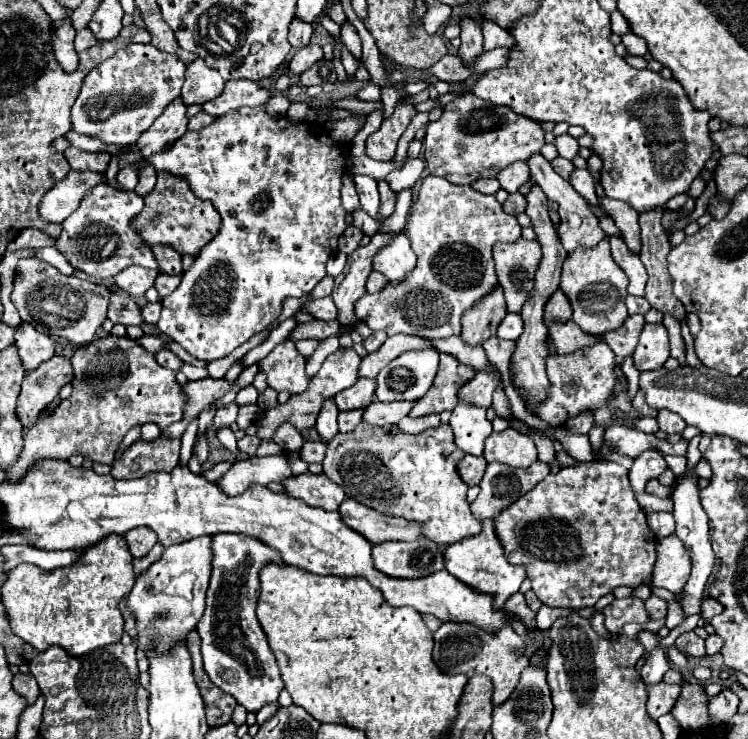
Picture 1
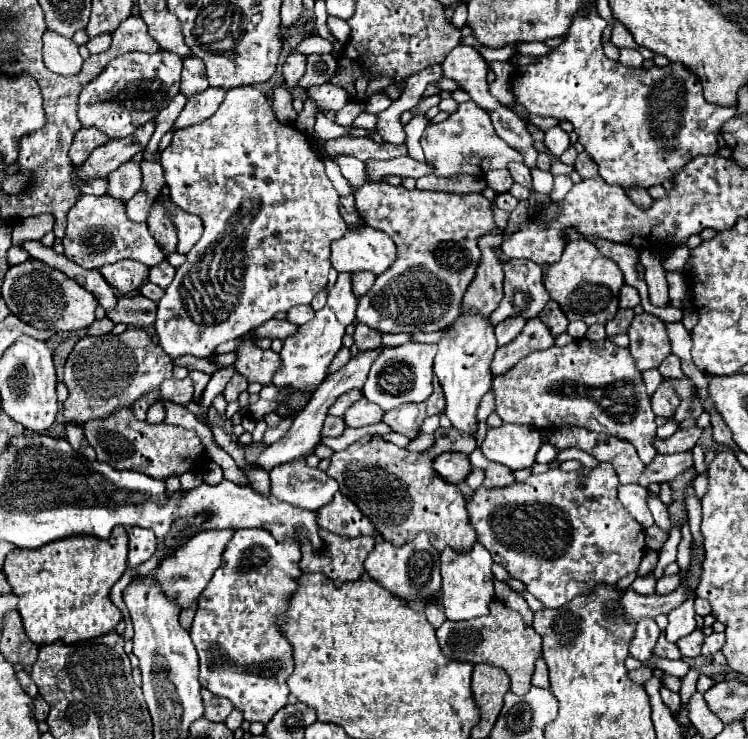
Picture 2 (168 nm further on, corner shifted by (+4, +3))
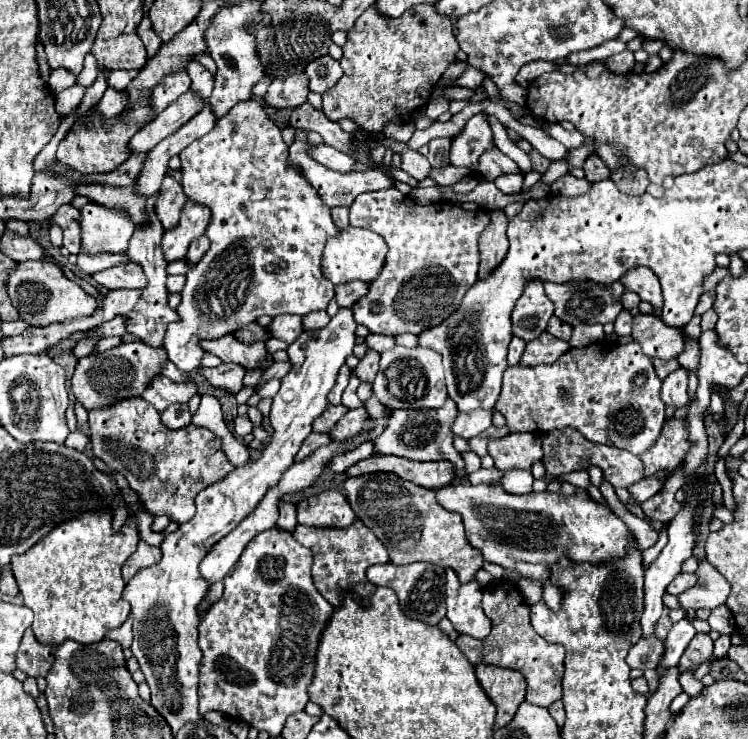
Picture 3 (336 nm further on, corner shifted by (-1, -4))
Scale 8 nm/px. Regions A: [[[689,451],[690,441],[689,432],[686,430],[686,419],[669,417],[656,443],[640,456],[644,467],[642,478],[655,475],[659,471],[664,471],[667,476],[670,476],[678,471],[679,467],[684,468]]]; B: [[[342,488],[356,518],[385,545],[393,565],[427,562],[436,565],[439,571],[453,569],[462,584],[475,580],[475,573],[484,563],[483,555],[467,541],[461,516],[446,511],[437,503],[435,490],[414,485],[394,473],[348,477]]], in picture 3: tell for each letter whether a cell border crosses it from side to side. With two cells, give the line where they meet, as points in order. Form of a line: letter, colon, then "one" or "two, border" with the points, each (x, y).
A: one
B: one

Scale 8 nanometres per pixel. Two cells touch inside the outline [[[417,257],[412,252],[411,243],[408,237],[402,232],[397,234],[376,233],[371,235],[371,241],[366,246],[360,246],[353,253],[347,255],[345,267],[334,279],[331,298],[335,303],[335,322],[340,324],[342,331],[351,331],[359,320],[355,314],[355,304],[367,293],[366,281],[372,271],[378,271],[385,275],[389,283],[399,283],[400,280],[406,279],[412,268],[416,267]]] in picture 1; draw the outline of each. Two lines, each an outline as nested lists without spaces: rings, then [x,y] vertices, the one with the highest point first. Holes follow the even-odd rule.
[[[376,233],[366,246],[360,246],[347,255],[345,267],[334,279],[331,298],[335,303],[335,322],[342,331],[351,331],[359,320],[355,314],[355,304],[367,293],[366,281],[373,271],[372,258],[395,234]]]
[[[402,232],[395,234],[372,258],[373,271],[385,275],[389,283],[399,283],[406,279],[416,263],[416,254],[412,252],[408,237]]]

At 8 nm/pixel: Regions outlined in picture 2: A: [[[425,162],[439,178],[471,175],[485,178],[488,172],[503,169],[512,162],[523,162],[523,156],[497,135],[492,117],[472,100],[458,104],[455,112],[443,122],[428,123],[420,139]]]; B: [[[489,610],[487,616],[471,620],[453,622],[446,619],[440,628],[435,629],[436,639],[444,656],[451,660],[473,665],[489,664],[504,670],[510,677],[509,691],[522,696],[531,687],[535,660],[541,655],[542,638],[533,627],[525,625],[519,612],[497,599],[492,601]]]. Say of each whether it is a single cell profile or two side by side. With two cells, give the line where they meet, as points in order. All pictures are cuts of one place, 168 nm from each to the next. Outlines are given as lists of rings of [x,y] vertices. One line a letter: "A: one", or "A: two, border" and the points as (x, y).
A: one
B: one

